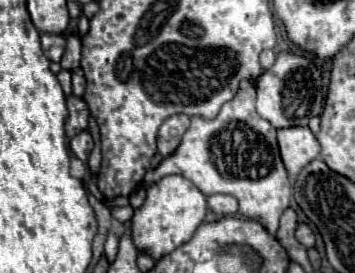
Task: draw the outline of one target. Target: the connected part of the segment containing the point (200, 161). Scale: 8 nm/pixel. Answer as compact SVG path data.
M243 81L239 93L221 107L215 119L191 117L191 127L177 151L163 159L157 169L147 171L143 181L149 185L165 175L177 173L187 177L203 195L233 195L239 201L239 215L259 219L275 235L279 217L291 201L291 183L279 157L275 133L277 129L255 111L255 85Z

